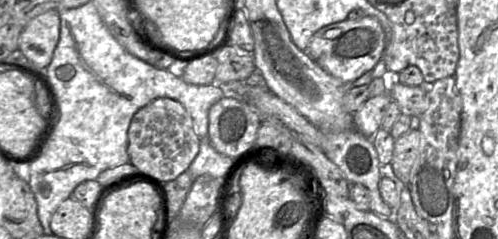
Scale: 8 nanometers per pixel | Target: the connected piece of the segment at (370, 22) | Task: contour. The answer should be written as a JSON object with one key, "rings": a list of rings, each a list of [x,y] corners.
{"rings":[[[372,16],[360,20],[346,19],[319,29],[311,38],[307,52],[325,71],[341,80],[351,83],[366,72],[370,72],[383,58],[386,34],[380,22]]]}

